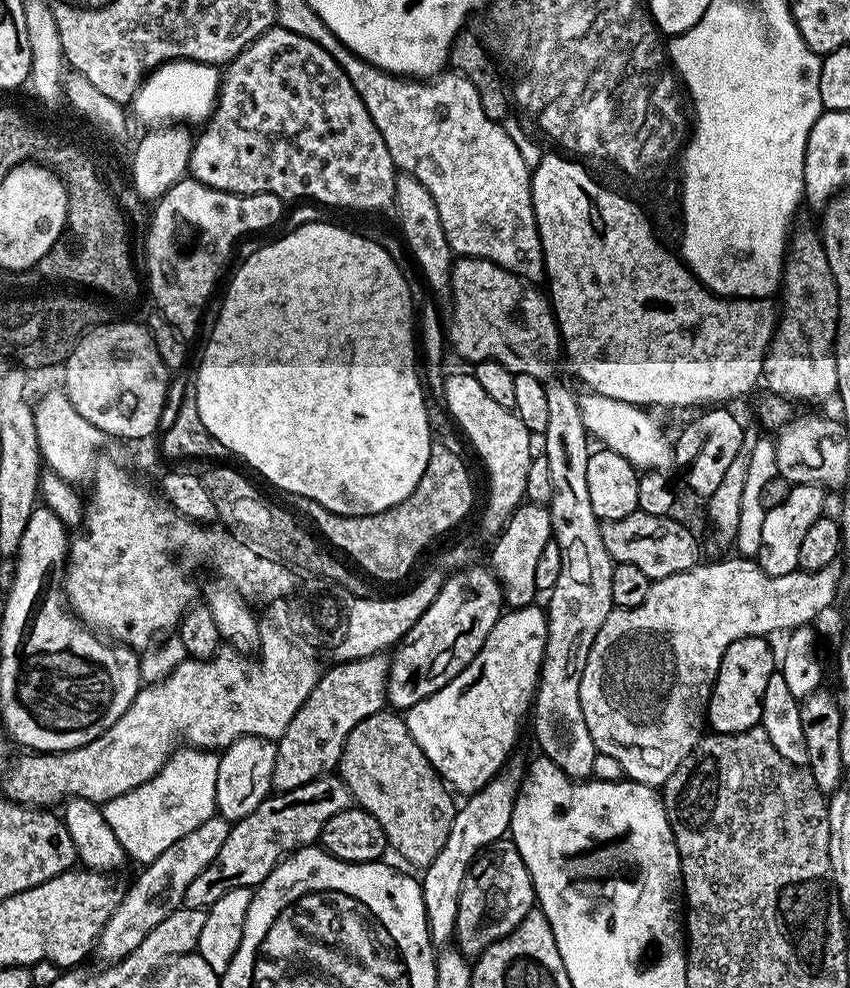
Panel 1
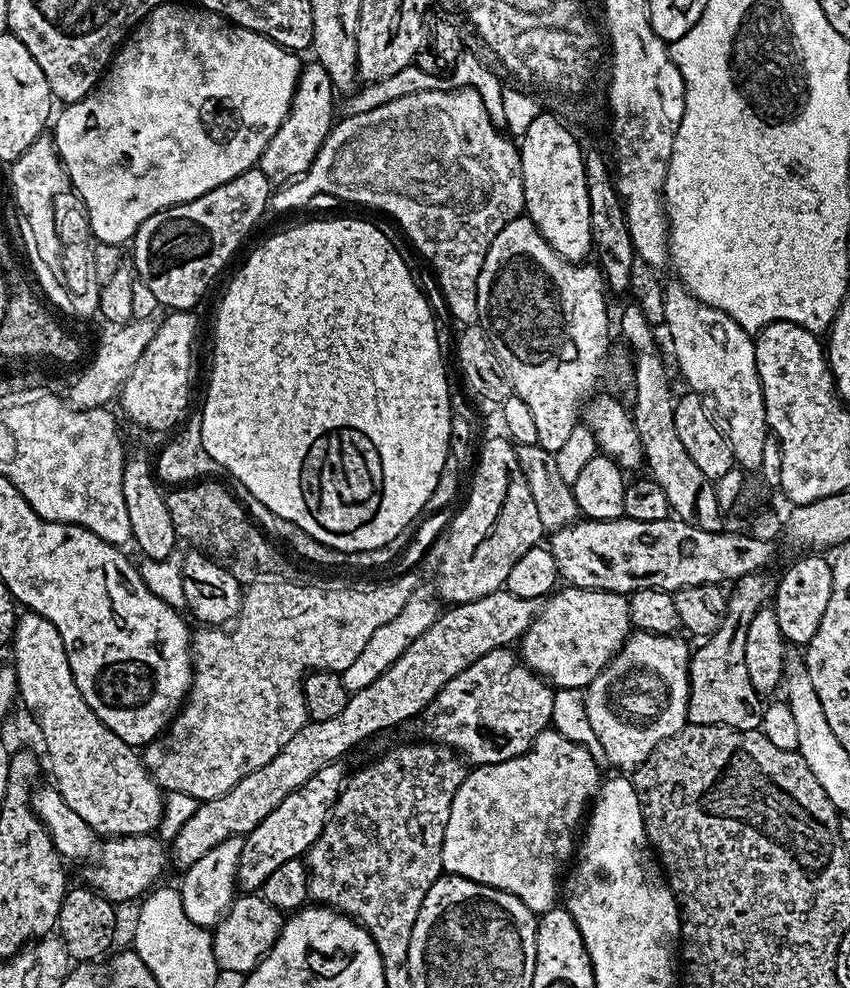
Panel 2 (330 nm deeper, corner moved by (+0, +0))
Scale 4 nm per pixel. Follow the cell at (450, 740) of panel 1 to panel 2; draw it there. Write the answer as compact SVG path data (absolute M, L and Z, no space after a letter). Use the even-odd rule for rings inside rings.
M564 586L553 591L540 605L540 613L518 641L518 655L532 672L543 676L556 688L587 689L600 671L610 663L612 655L630 635L628 596L618 592L599 592L589 588Z

